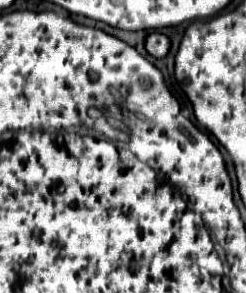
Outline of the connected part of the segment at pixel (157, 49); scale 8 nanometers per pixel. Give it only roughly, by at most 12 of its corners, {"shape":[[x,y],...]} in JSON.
{"shape":[[152,32],[146,38],[146,50],[154,58],[170,52],[170,40]]}

